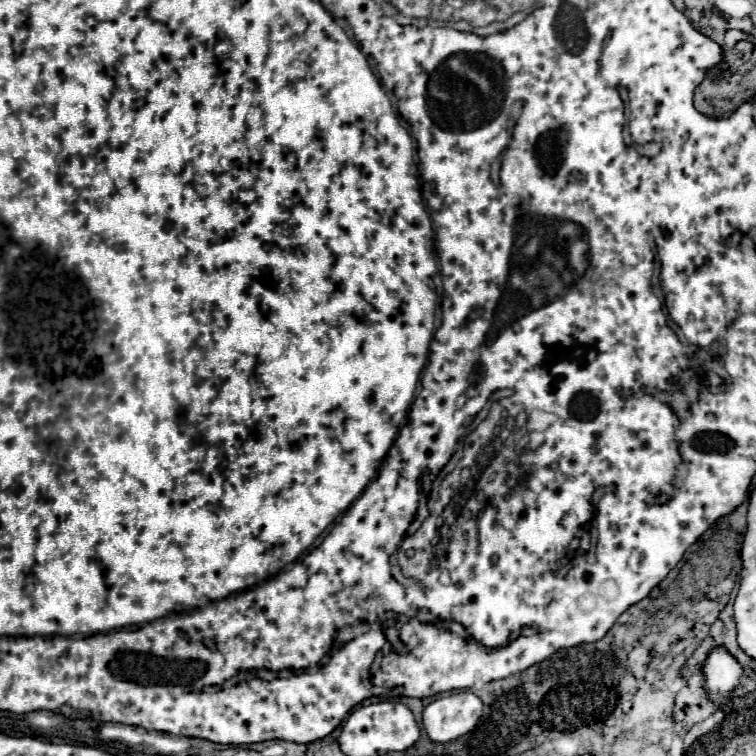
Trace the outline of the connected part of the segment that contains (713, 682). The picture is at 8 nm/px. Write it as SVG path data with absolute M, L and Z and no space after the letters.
M714 648L702 670L706 676L704 688L712 700L724 698L740 684L742 678L742 664L726 648Z

